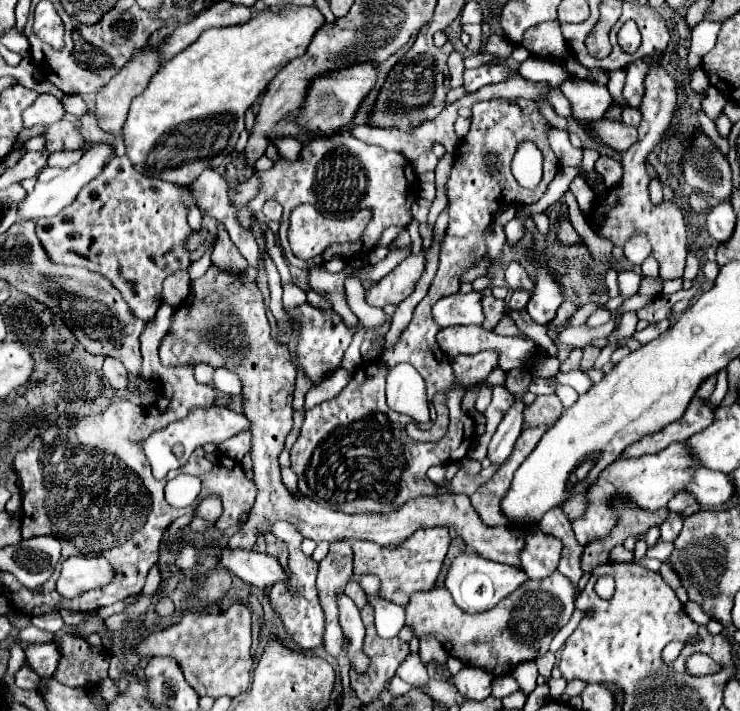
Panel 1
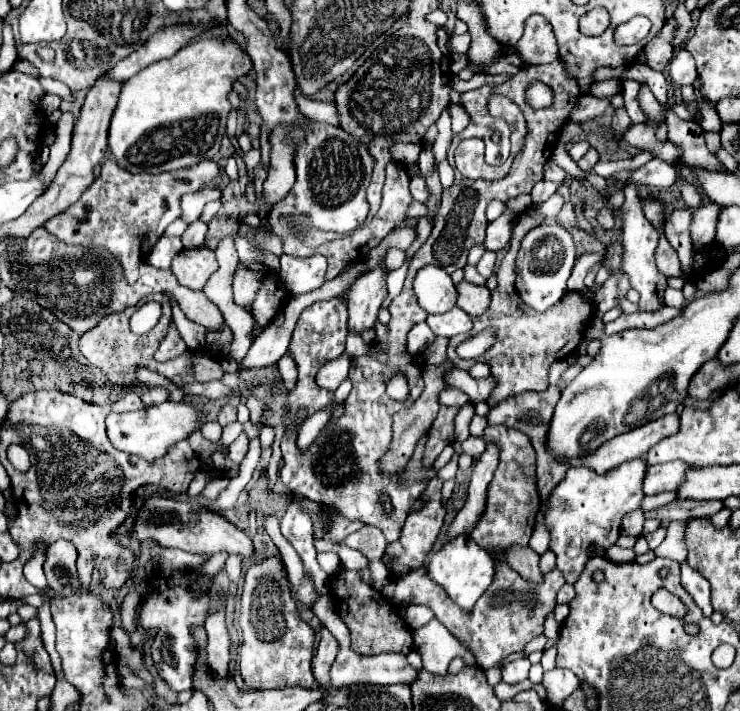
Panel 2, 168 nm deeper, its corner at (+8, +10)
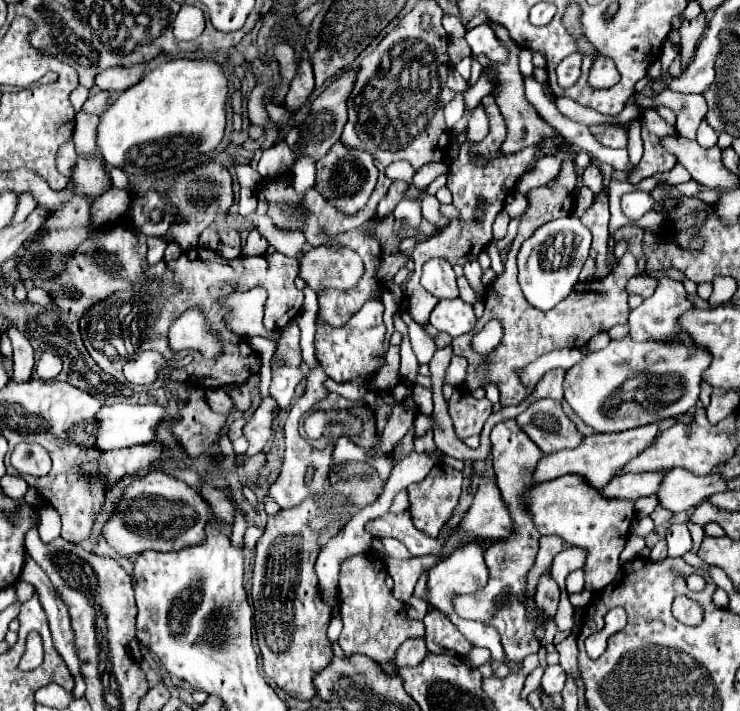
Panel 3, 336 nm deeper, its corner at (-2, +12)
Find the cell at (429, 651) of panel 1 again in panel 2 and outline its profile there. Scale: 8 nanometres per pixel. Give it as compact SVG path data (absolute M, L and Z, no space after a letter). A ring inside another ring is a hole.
M408 606L406 608L406 622L412 630L422 628L424 624L428 624L434 618L434 612L428 606Z

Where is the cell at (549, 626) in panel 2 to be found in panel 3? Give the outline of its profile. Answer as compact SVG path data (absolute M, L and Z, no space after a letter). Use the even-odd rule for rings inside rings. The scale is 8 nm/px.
M582 590L582 592L578 592L578 594L570 594L570 602L572 602L572 606L576 606L576 608L586 608L586 606L590 606L590 604L592 604L592 598L594 598L594 594L592 594L590 590Z

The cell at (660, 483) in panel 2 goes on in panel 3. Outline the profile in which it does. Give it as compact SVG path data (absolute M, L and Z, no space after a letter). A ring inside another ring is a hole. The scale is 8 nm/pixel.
M642 472L642 474L624 474L610 480L600 494L610 500L638 500L650 496L658 490L666 472Z

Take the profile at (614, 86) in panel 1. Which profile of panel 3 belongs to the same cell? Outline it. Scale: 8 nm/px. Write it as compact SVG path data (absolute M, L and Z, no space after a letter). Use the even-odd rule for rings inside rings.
M638 119L631 121L628 130L628 145L627 151L629 155L629 162L633 166L637 166L643 155L643 142L641 139L641 124Z

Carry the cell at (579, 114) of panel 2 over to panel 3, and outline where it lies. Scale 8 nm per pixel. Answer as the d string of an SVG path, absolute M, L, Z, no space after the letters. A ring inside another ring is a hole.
M666 88L656 97L642 96L636 94L636 102L642 106L670 106L678 120L676 130L680 136L686 136L688 140L696 138L696 130L706 116L706 100L702 94L682 94Z

